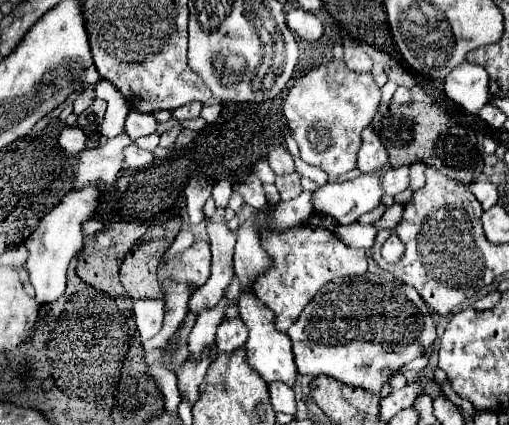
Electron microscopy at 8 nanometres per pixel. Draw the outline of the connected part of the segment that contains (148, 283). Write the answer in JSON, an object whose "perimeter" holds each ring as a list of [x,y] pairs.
{"perimeter":[[[176,217],[176,219],[166,221],[164,225],[154,225],[154,227],[150,227],[150,229],[142,235],[142,239],[138,239],[138,245],[134,245],[134,247],[130,249],[130,253],[126,255],[126,259],[124,259],[122,267],[120,267],[120,281],[122,281],[126,293],[128,293],[132,299],[162,299],[162,297],[164,297],[164,293],[162,293],[162,283],[160,283],[156,271],[158,271],[158,265],[160,265],[162,255],[166,253],[166,249],[172,245],[174,237],[178,235],[180,225],[182,225],[182,221]]]}

